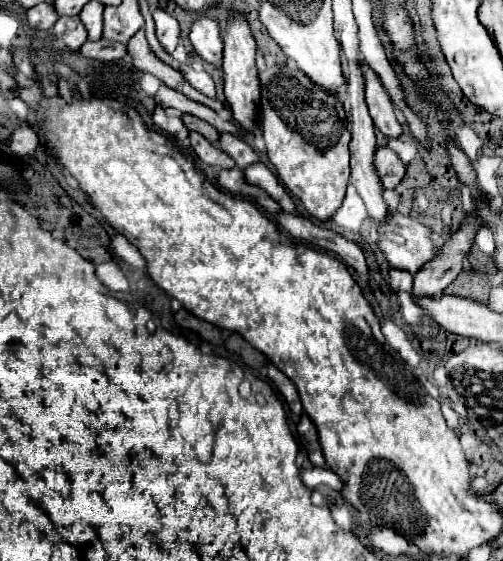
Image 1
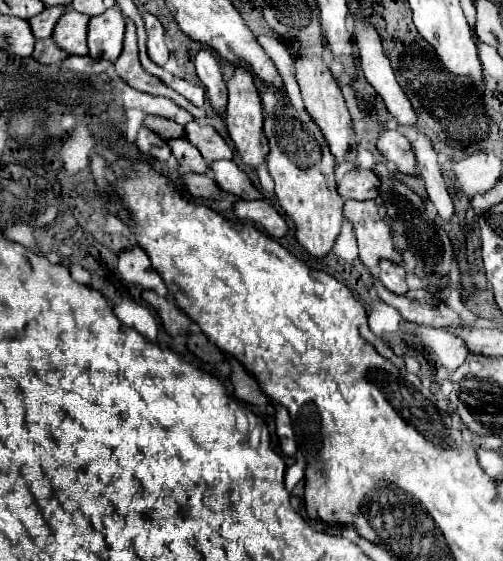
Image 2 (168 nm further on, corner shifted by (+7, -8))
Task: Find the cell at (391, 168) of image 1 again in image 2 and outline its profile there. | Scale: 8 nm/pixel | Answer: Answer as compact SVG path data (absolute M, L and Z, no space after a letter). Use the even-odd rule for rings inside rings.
M353 168L339 180L337 190L349 200L371 200L379 196L379 176L373 170Z

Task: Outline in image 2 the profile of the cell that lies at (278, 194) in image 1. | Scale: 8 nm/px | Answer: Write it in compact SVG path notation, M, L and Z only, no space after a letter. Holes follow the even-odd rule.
M217 160L211 164L211 176L219 184L221 190L235 194L243 200L259 200L263 198L263 192L259 192L249 176L233 162L233 160Z

